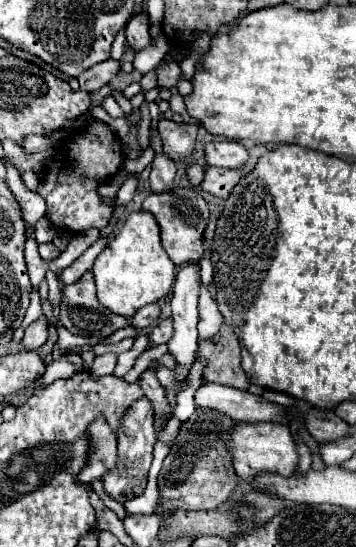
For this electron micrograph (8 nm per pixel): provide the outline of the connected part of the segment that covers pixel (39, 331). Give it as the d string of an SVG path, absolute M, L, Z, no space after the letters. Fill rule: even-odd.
M42 313L34 323L28 325L22 337L24 349L36 349L36 345L44 345L48 341L48 317Z

